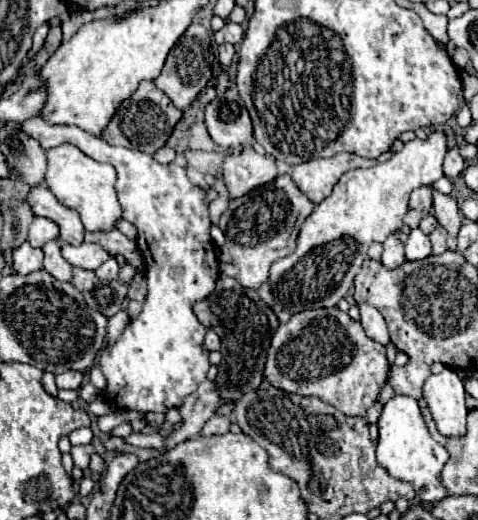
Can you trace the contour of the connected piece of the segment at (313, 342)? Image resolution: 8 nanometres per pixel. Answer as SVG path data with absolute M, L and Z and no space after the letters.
M316 308L298 312L290 318L290 322L278 326L278 332L274 332L272 340L266 354L264 380L268 380L274 388L280 388L290 394L316 396L322 402L332 404L346 416L366 416L366 410L376 402L390 374L390 364L386 360L384 346L368 338L362 324L352 320L346 312L338 308Z

